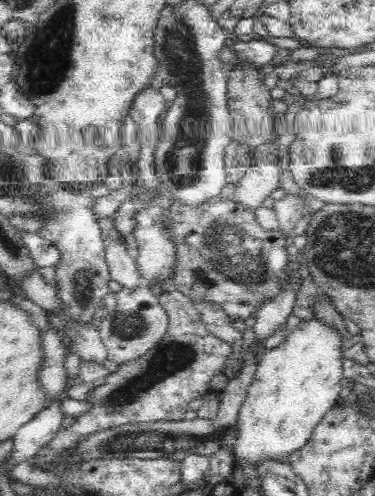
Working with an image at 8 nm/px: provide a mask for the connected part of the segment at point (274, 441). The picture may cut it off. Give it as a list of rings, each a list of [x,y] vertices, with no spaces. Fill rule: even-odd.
[[[301,320],[296,330],[287,334],[282,343],[268,349],[257,362],[248,396],[236,415],[233,430],[233,453],[236,466],[258,466],[262,462],[283,462],[304,448],[314,428],[327,412],[338,404],[340,380],[343,378],[342,344],[339,334],[320,320]]]

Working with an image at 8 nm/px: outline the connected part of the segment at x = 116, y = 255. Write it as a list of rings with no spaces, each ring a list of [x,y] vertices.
[[[114,241],[105,250],[106,265],[108,265],[111,280],[116,280],[122,288],[134,288],[146,285],[147,280],[140,275],[136,260],[126,253],[126,247],[119,241]]]

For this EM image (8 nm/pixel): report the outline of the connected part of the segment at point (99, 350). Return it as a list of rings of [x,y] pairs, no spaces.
[[[91,324],[68,326],[68,337],[74,341],[76,354],[82,361],[104,364],[108,358],[106,347],[97,329]]]

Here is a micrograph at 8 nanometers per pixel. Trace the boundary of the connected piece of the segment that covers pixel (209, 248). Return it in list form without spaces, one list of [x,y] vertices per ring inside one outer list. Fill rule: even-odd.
[[[218,196],[204,202],[198,208],[181,208],[171,202],[170,217],[172,218],[172,241],[176,246],[177,266],[172,272],[172,285],[182,291],[195,304],[218,304],[232,320],[247,320],[254,317],[264,304],[274,300],[280,292],[284,292],[296,277],[294,265],[289,264],[288,242],[284,232],[264,230],[255,219],[252,210]]]

